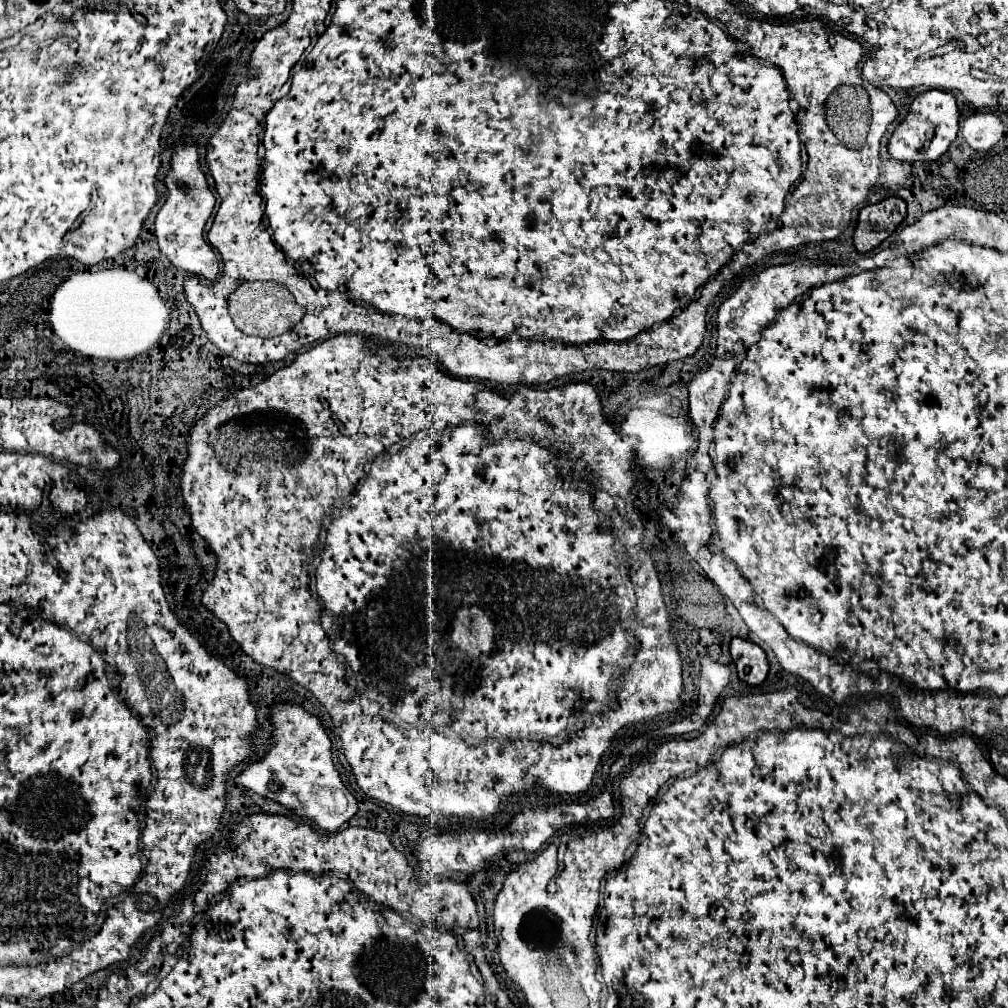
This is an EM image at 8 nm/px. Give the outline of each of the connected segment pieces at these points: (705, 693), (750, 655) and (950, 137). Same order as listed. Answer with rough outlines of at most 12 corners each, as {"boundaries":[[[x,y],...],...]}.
{"boundaries":[[[700,660],[702,680],[696,714],[706,720],[728,686],[730,670]],[[734,638],[730,654],[742,682],[766,680],[768,660],[760,646]],[[928,90],[894,130],[896,160],[938,160],[958,134],[956,98]]]}

